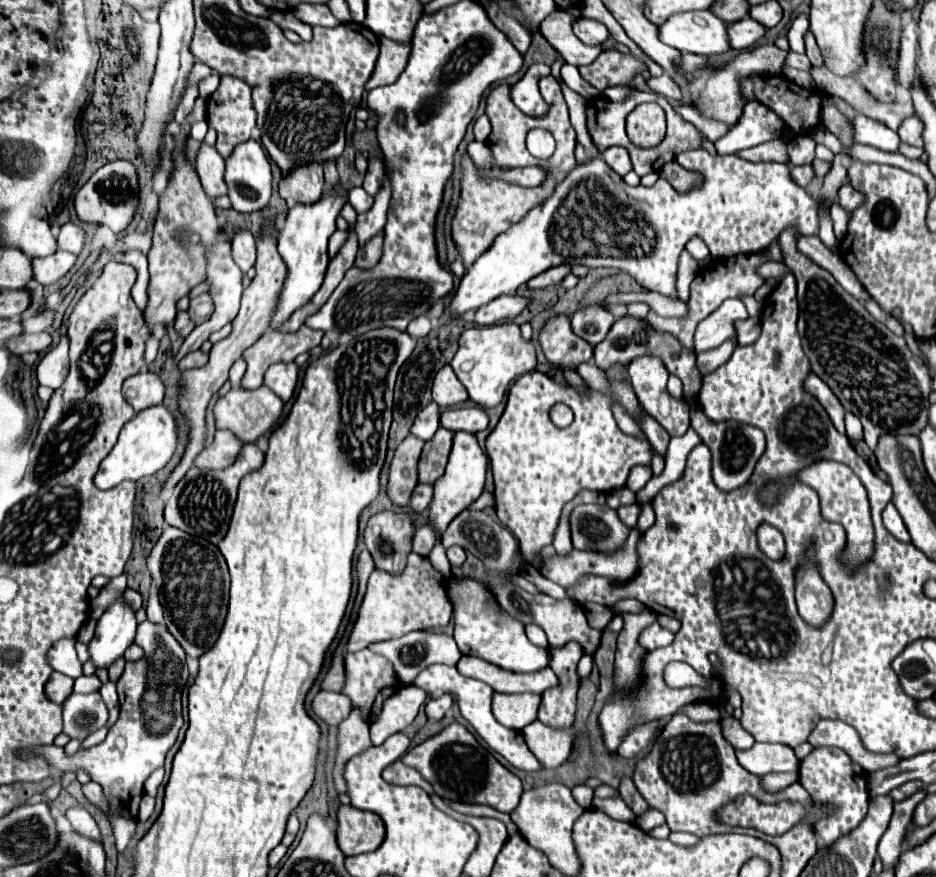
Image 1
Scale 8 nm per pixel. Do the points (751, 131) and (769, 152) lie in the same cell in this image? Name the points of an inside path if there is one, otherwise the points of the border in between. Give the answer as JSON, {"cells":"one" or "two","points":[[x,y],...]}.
{"cells":"two","points":[[735,155],[735,153],[739,152],[740,150],[750,149],[754,146],[759,146],[771,142],[772,140],[780,139]]}

